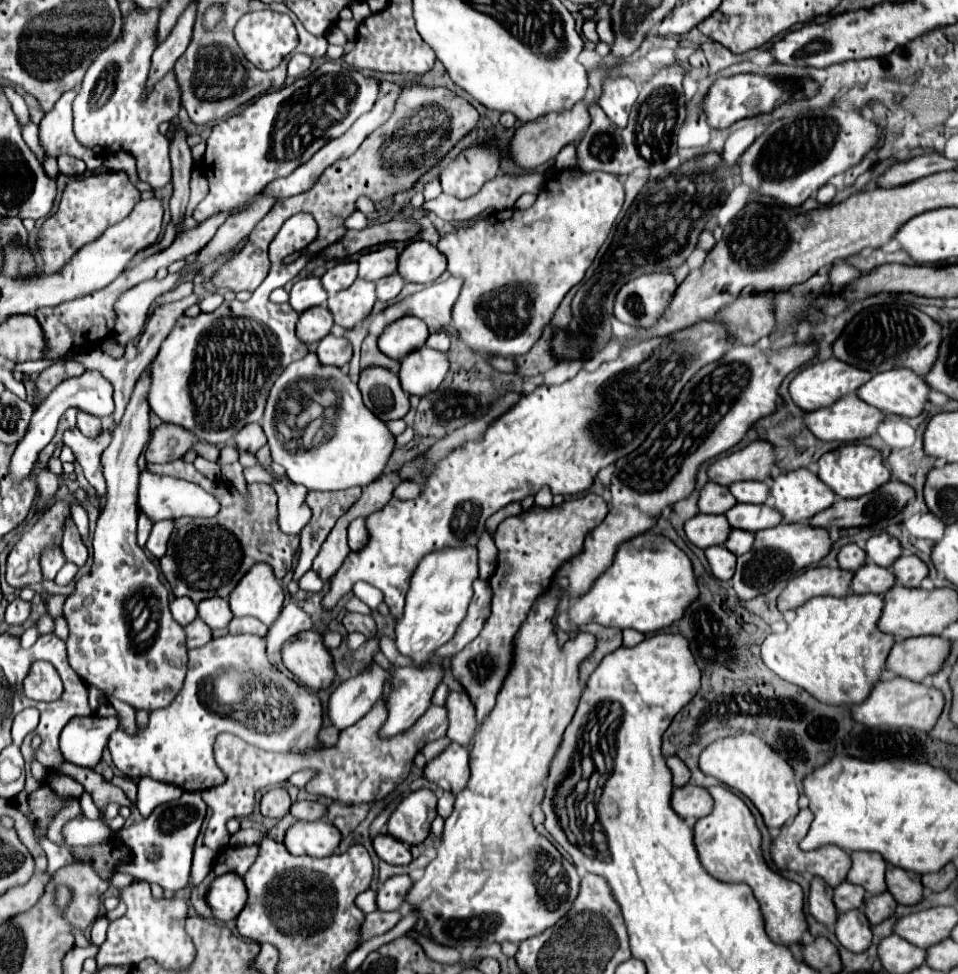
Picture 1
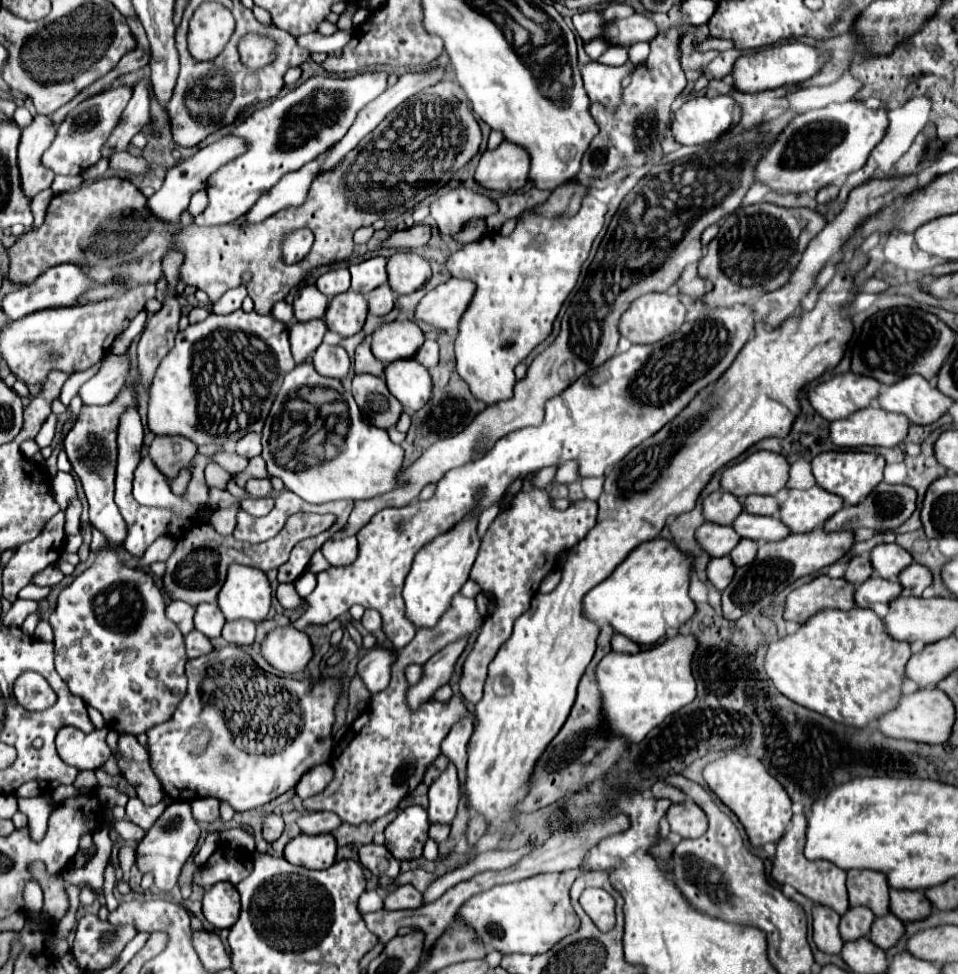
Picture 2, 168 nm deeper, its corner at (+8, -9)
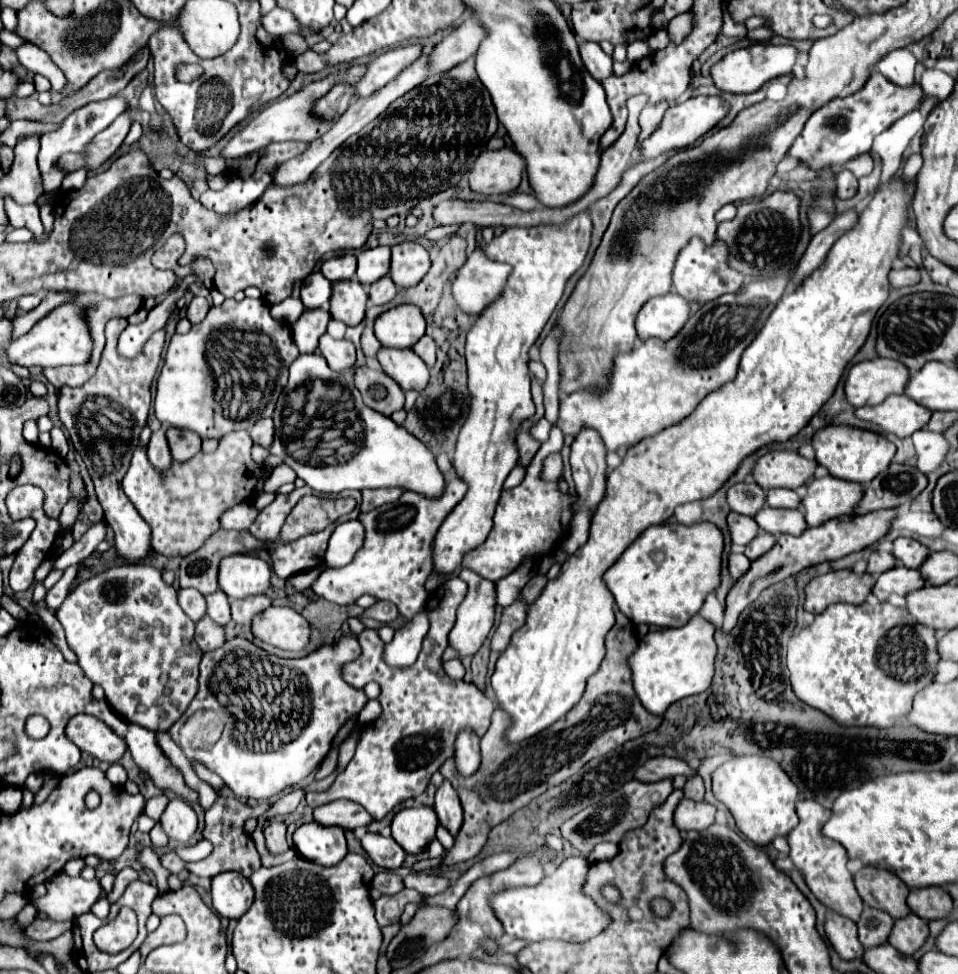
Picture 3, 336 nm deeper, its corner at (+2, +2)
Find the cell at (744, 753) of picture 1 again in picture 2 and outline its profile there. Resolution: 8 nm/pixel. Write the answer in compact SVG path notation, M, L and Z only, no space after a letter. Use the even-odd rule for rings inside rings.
M728 752L720 760L712 762L704 770L704 780L710 790L728 806L744 826L748 840L754 848L760 848L768 842L778 842L792 818L792 802L786 796L786 790L778 780L774 780L764 764L756 756L742 756Z

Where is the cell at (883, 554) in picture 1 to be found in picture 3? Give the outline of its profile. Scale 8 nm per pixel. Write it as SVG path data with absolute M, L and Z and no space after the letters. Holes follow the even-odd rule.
M898 537L894 541L894 551L892 555L896 557L896 561L904 567L910 569L918 569L922 565L922 561L928 557L928 549L918 543L916 539L906 539L906 537Z

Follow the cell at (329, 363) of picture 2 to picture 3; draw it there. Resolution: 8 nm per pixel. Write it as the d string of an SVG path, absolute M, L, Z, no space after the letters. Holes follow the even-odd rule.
M328 333L320 337L320 353L326 357L328 365L334 371L344 371L356 363L356 347L352 341L334 339Z

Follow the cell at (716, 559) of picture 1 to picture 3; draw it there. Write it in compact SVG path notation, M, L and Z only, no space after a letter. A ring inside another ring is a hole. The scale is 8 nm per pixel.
M730 553L728 555L728 571L732 575L732 579L740 579L750 567L750 559L742 553Z

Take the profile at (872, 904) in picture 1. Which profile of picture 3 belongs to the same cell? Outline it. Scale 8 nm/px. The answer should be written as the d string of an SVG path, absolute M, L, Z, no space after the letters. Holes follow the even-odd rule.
M910 913L910 915L894 921L888 943L892 947L900 949L902 953L912 955L916 949L920 949L920 945L924 943L926 937L928 937L928 921Z

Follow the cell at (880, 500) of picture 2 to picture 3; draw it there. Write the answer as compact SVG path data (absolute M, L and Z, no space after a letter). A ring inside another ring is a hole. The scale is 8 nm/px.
M892 463L872 483L864 487L864 495L854 507L854 515L866 515L878 509L894 509L904 503L912 503L924 489L926 475L916 467Z

